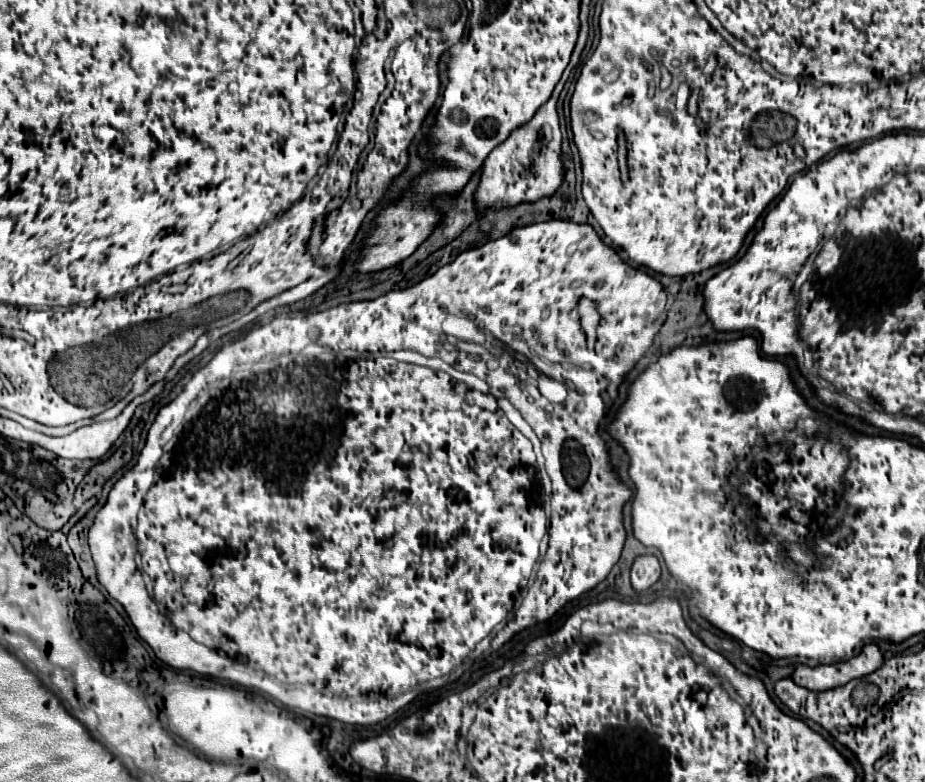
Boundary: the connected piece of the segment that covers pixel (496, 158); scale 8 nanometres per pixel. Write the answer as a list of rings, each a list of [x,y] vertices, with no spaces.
[[[552,95],[546,105],[542,105],[536,115],[510,133],[506,141],[502,141],[484,161],[480,187],[474,195],[478,209],[496,209],[502,205],[516,205],[522,201],[538,201],[542,197],[552,195],[562,183],[562,159],[560,159],[560,143],[562,133],[558,125],[556,113],[558,95]]]

